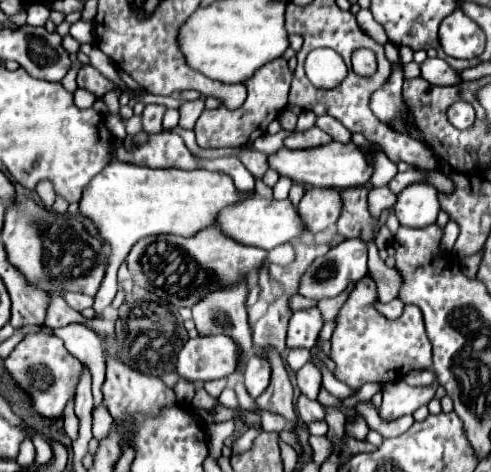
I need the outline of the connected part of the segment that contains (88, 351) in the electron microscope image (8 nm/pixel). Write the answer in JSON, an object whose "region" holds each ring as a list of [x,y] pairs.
{"region":[[[68,324],[64,328],[54,328],[54,334],[64,340],[70,354],[74,354],[80,362],[90,368],[94,408],[100,406],[106,368],[106,352],[102,346],[102,338],[86,324]]]}

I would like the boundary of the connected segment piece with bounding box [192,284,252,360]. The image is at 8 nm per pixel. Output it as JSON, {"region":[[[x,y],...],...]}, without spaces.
{"region":[[[238,284],[238,288],[218,288],[218,292],[210,292],[210,296],[204,296],[192,308],[198,334],[226,334],[234,338],[238,348],[242,348],[242,360],[252,350],[252,332],[244,304],[246,296],[246,284]]]}

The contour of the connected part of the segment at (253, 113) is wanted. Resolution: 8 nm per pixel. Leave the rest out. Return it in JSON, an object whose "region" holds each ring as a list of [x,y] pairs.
{"region":[[[284,58],[272,60],[258,68],[255,74],[244,82],[247,96],[244,104],[236,110],[228,110],[226,106],[218,106],[216,110],[204,110],[194,126],[196,142],[200,148],[240,148],[246,142],[256,140],[258,136],[266,134],[266,128],[272,120],[288,104],[288,90],[290,90],[290,68]]]}

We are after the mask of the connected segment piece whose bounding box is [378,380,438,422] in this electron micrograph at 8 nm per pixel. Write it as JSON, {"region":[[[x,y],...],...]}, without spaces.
{"region":[[[390,382],[382,386],[384,400],[378,408],[378,414],[382,420],[396,420],[400,416],[412,414],[416,408],[428,404],[434,398],[434,392],[438,388],[438,382],[434,382],[428,388],[410,388],[406,382]]]}

